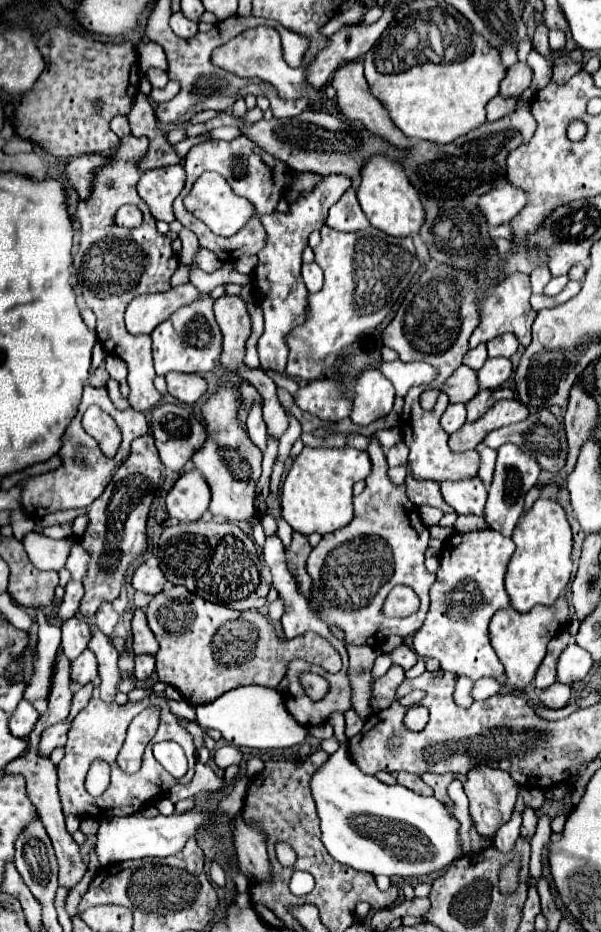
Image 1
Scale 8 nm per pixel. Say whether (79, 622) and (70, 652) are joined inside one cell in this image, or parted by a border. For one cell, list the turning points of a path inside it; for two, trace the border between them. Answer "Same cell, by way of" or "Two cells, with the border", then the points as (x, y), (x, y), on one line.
Same cell, by way of (69, 635)

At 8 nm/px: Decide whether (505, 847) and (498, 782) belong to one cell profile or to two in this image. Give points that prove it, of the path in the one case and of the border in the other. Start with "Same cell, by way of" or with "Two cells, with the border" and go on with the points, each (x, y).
Two cells, with the border (493, 838), (496, 831), (504, 823), (507, 823), (511, 819), (513, 812), (515, 812)

